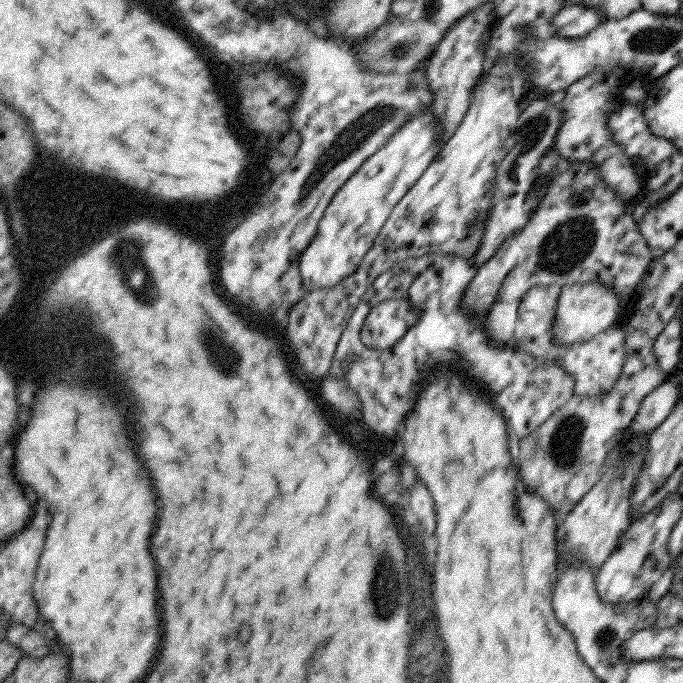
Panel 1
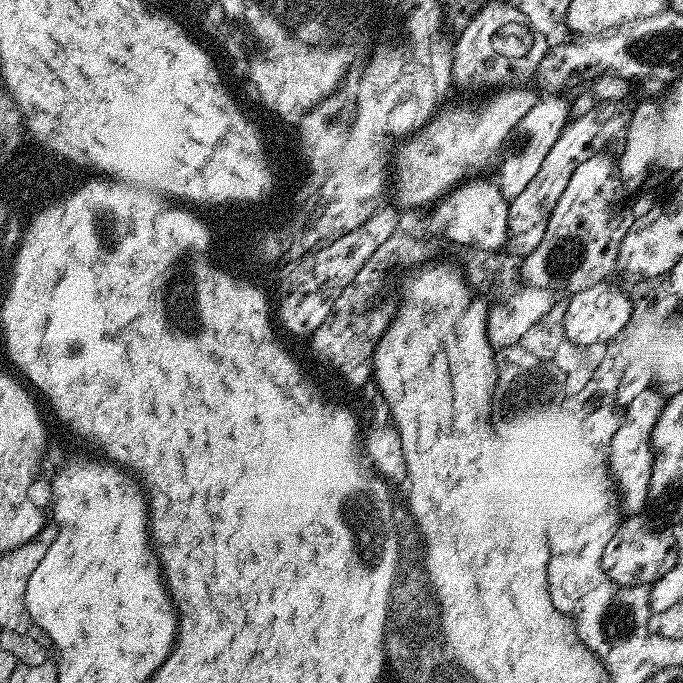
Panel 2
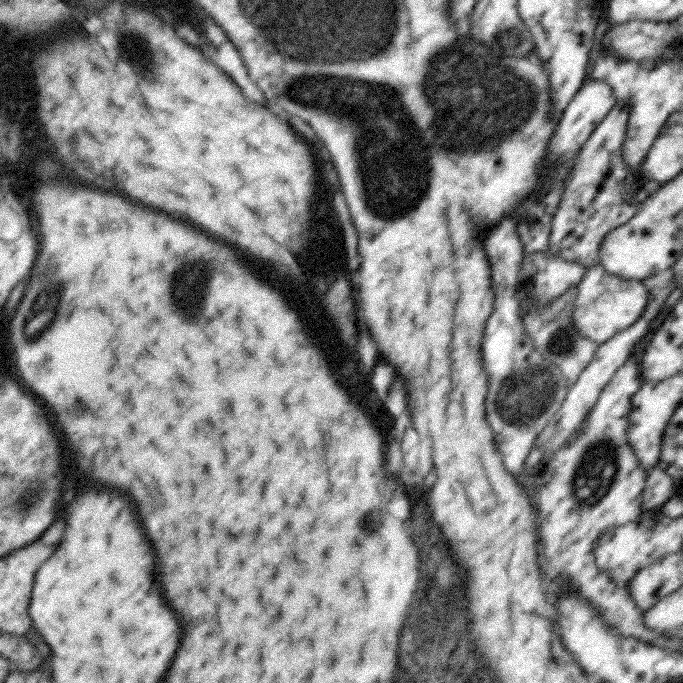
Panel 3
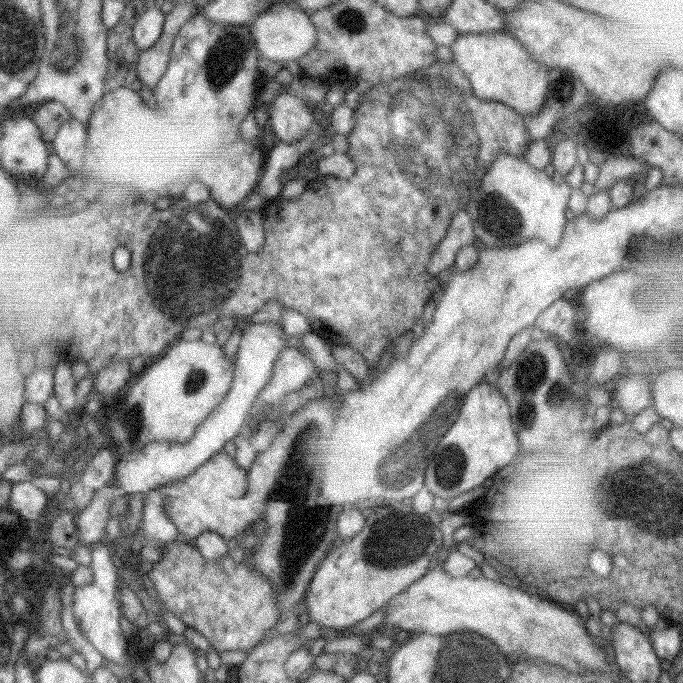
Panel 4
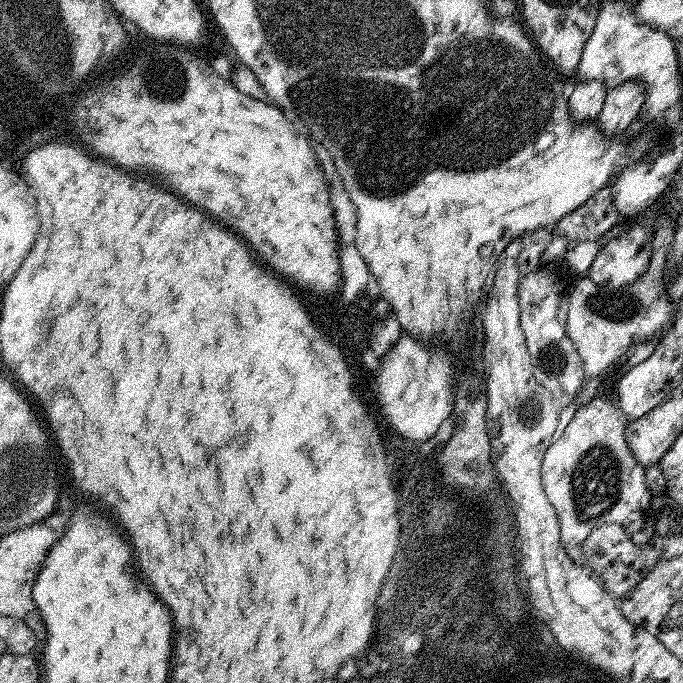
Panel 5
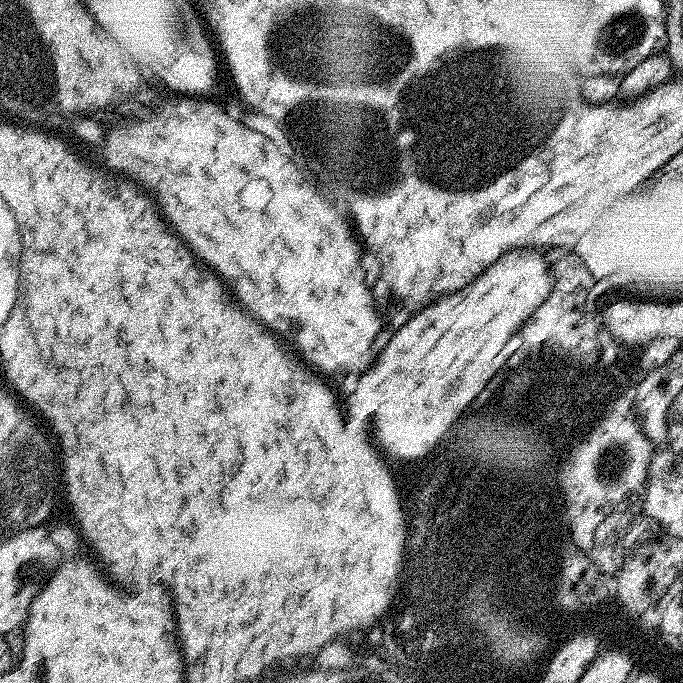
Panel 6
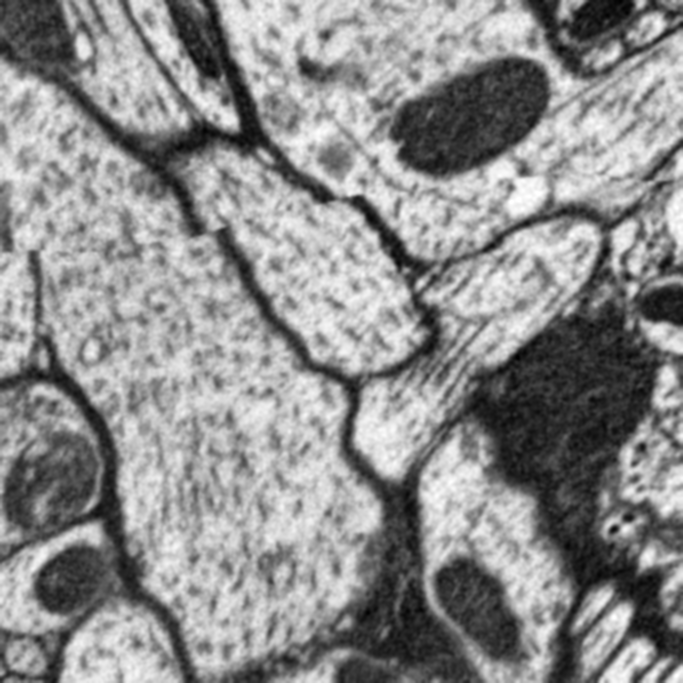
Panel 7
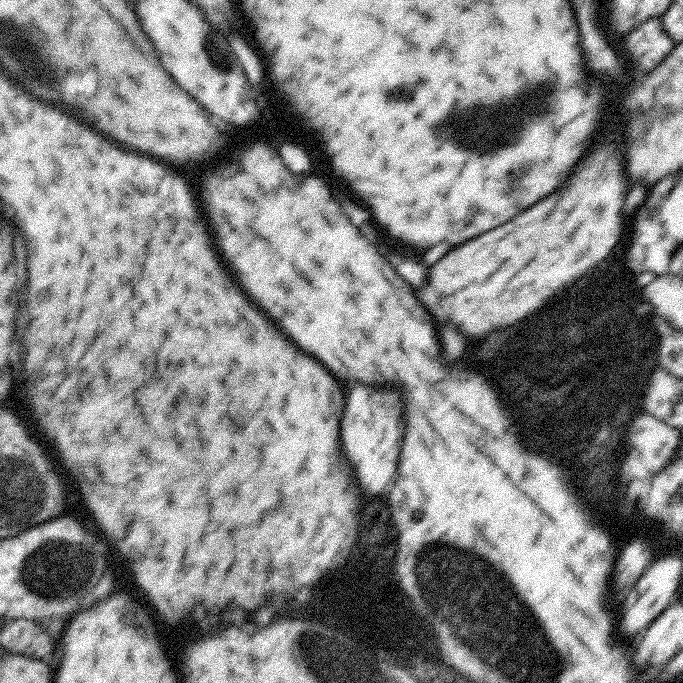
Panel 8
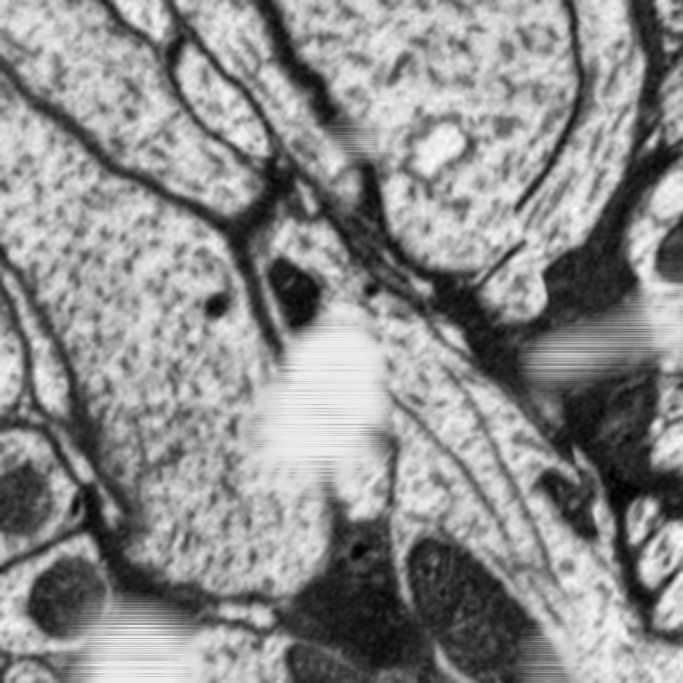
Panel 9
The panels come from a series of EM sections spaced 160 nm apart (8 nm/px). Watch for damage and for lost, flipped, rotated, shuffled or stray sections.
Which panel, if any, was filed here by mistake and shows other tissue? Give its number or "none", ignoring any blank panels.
4

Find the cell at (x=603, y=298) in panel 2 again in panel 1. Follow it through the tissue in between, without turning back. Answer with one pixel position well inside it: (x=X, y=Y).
(x=586, y=309)

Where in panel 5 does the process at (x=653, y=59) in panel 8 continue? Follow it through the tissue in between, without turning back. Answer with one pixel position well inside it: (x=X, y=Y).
(x=587, y=101)

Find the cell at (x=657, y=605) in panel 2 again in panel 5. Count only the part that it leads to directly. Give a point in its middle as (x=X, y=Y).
(x=645, y=606)

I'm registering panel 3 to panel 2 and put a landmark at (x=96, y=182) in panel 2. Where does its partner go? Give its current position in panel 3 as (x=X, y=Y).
(x=116, y=205)

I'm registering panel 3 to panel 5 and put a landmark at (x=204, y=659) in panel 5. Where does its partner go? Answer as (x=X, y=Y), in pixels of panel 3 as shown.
(x=209, y=656)

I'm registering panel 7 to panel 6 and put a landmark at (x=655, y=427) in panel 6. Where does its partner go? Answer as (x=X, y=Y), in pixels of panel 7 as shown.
(x=655, y=435)

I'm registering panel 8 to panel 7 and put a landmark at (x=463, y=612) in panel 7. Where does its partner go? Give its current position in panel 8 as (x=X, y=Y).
(x=460, y=608)

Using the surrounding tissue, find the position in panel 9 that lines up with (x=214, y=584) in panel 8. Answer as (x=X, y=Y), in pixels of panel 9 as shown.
(x=212, y=613)

